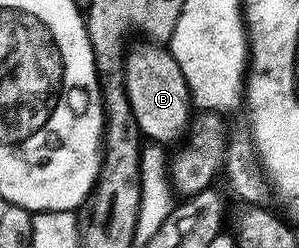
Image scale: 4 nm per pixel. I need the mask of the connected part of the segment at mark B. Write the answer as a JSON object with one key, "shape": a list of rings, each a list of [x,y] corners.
{"shape":[[[169,49],[129,55],[126,61],[126,95],[138,129],[149,141],[151,138],[151,143],[174,142],[182,133],[187,133],[192,117],[190,89],[184,80],[184,72],[180,72],[180,64],[176,64]]]}

